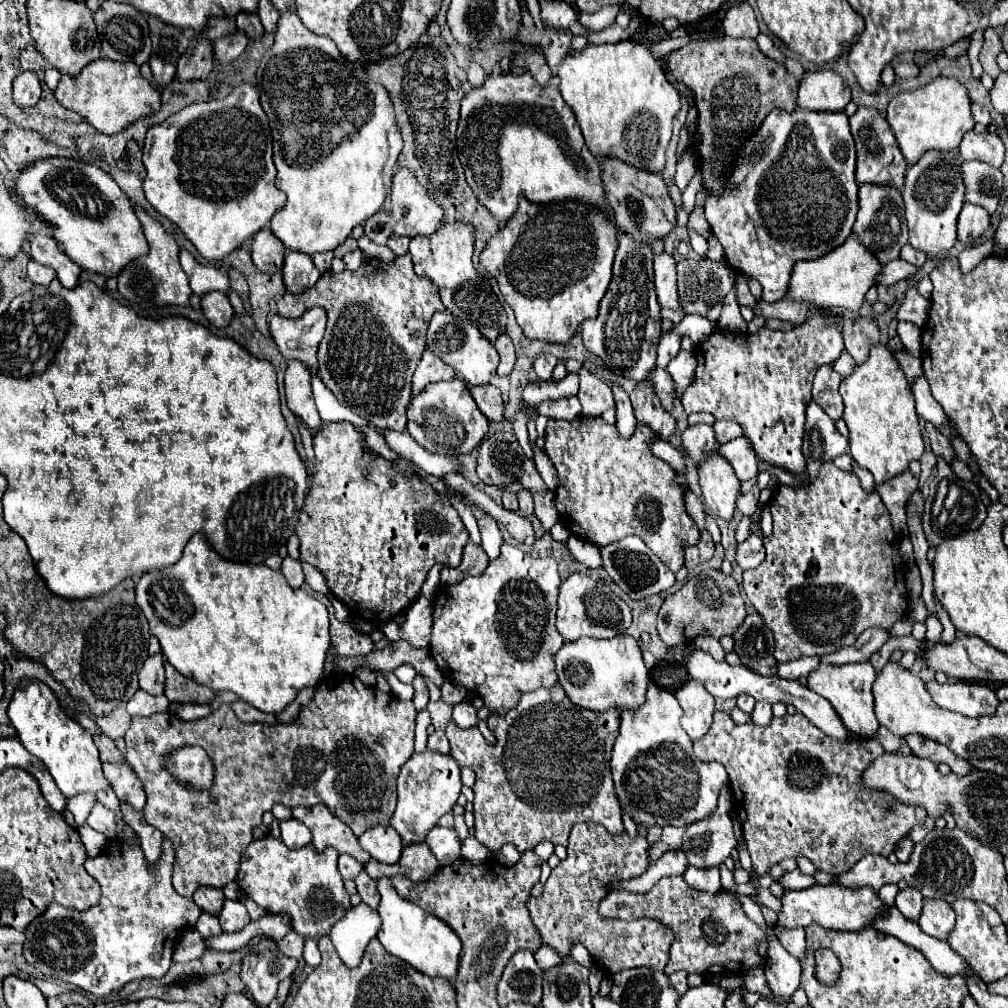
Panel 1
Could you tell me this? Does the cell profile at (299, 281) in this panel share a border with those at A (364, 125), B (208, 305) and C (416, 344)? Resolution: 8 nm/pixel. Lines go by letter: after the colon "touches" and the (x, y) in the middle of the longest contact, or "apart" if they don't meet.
A: touches (301, 251)
B: apart
C: touches (304, 289)

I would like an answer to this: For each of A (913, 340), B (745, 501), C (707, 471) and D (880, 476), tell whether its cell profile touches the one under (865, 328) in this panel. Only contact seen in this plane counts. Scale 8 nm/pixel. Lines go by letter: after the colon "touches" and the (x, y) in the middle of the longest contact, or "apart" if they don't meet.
A: apart
B: apart
C: apart
D: touches (867, 354)

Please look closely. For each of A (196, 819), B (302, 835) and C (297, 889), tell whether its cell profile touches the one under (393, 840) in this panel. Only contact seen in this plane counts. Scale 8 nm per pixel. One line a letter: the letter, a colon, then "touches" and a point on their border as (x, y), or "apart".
A: touches (371, 826)
B: apart
C: apart

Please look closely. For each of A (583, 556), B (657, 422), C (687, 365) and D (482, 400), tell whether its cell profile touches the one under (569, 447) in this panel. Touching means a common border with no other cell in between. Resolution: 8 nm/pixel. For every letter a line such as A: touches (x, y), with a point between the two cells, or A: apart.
A: touches (585, 540)
B: touches (650, 428)
C: apart
D: apart

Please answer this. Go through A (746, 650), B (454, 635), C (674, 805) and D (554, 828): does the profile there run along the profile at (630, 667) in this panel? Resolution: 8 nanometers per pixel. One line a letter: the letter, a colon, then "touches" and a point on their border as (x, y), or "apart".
A: apart
B: touches (554, 663)
C: touches (642, 703)
D: touches (585, 706)

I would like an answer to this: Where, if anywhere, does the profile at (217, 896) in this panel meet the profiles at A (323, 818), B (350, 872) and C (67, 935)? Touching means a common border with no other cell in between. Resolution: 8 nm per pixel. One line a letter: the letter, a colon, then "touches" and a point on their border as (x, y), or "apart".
A: apart
B: apart
C: touches (197, 904)

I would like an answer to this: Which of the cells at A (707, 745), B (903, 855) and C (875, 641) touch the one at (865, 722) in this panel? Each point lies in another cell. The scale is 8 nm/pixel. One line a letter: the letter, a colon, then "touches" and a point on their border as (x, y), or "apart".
A: touches (865, 737)
B: apart
C: touches (844, 663)

